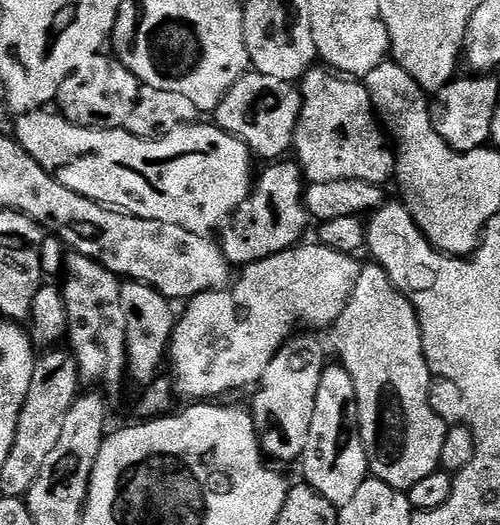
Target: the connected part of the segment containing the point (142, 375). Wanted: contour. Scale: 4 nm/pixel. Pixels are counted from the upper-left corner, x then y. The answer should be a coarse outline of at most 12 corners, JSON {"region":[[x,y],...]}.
{"region":[[121,281],[126,374],[140,388],[169,357],[178,314],[144,282]]}

